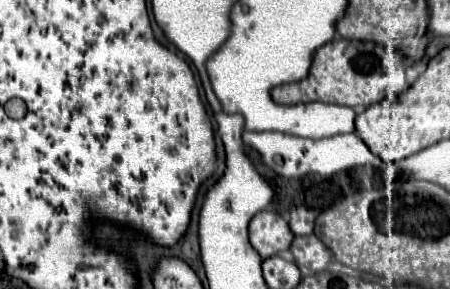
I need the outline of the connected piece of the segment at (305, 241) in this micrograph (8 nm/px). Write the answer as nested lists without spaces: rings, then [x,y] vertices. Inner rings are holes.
[[[307,235],[307,237],[295,237],[291,245],[291,253],[295,257],[295,263],[303,271],[311,273],[321,273],[329,267],[333,261],[333,253],[323,245],[323,241],[317,235]]]

